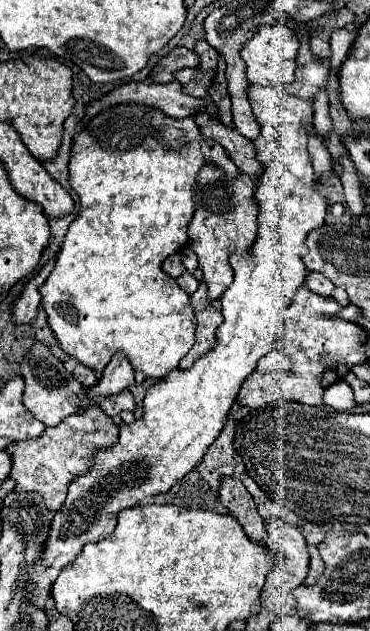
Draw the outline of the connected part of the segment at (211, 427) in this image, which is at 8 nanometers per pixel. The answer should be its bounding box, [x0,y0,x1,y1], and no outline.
[29,21,331,609]

